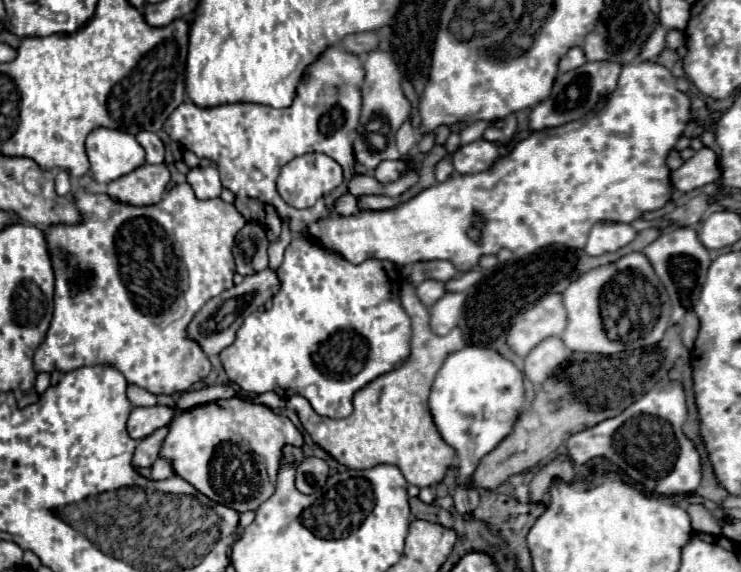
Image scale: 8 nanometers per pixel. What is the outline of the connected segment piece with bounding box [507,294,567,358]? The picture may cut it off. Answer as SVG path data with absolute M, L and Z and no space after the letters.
M547 294L513 320L507 332L507 344L517 356L525 358L541 340L561 336L565 326L567 312L563 308L561 294Z

